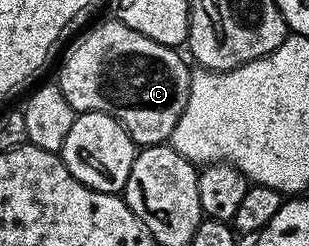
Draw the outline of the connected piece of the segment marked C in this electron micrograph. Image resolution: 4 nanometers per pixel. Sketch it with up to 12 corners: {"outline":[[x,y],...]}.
{"outline":[[116,21],[65,51],[74,112],[134,143],[170,138],[187,105],[181,51]]}

